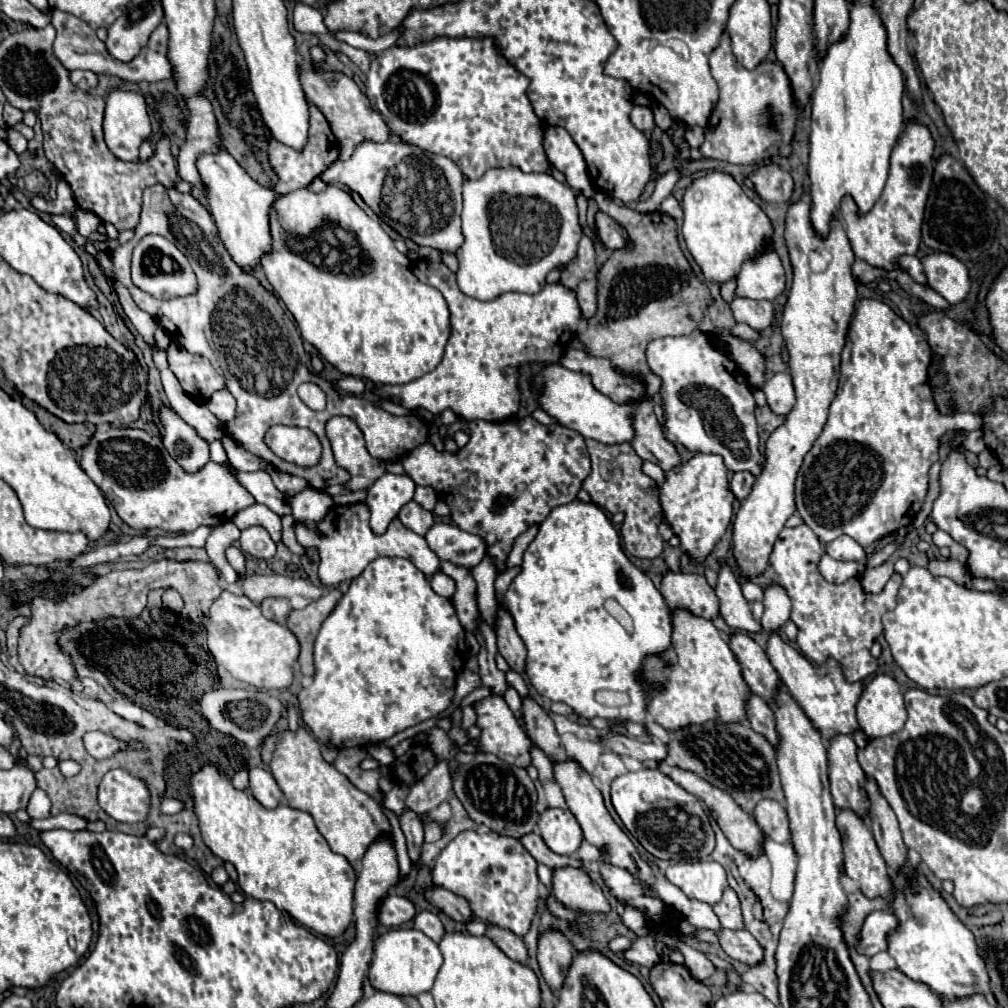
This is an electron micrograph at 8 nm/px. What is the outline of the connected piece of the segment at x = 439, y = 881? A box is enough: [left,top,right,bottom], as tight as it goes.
[432,832,540,936]

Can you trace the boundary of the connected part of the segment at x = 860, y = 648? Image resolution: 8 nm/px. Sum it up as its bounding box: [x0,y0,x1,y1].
[750,526,900,682]

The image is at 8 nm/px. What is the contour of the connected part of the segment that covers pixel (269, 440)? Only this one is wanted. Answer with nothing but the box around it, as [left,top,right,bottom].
[266,426,318,466]

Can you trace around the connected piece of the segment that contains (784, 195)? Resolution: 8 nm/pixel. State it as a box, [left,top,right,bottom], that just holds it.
[750,164,792,202]

